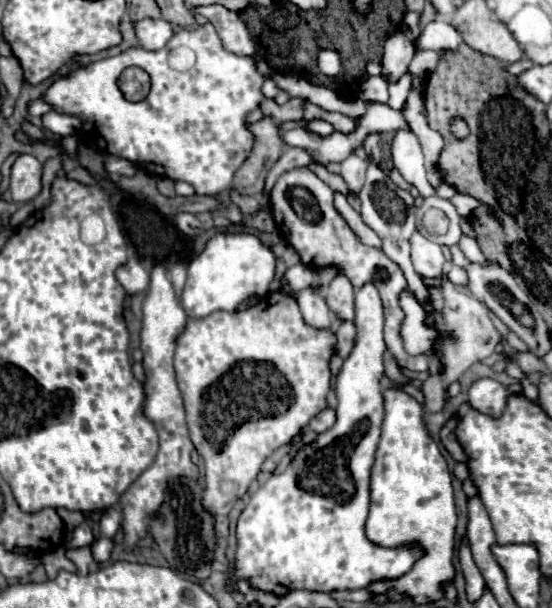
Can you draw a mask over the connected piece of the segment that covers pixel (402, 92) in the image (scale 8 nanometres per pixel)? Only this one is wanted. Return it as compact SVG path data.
M412 73L400 77L398 81L390 83L390 99L388 99L388 105L392 109L402 109L406 99L408 99L408 93L412 89Z

